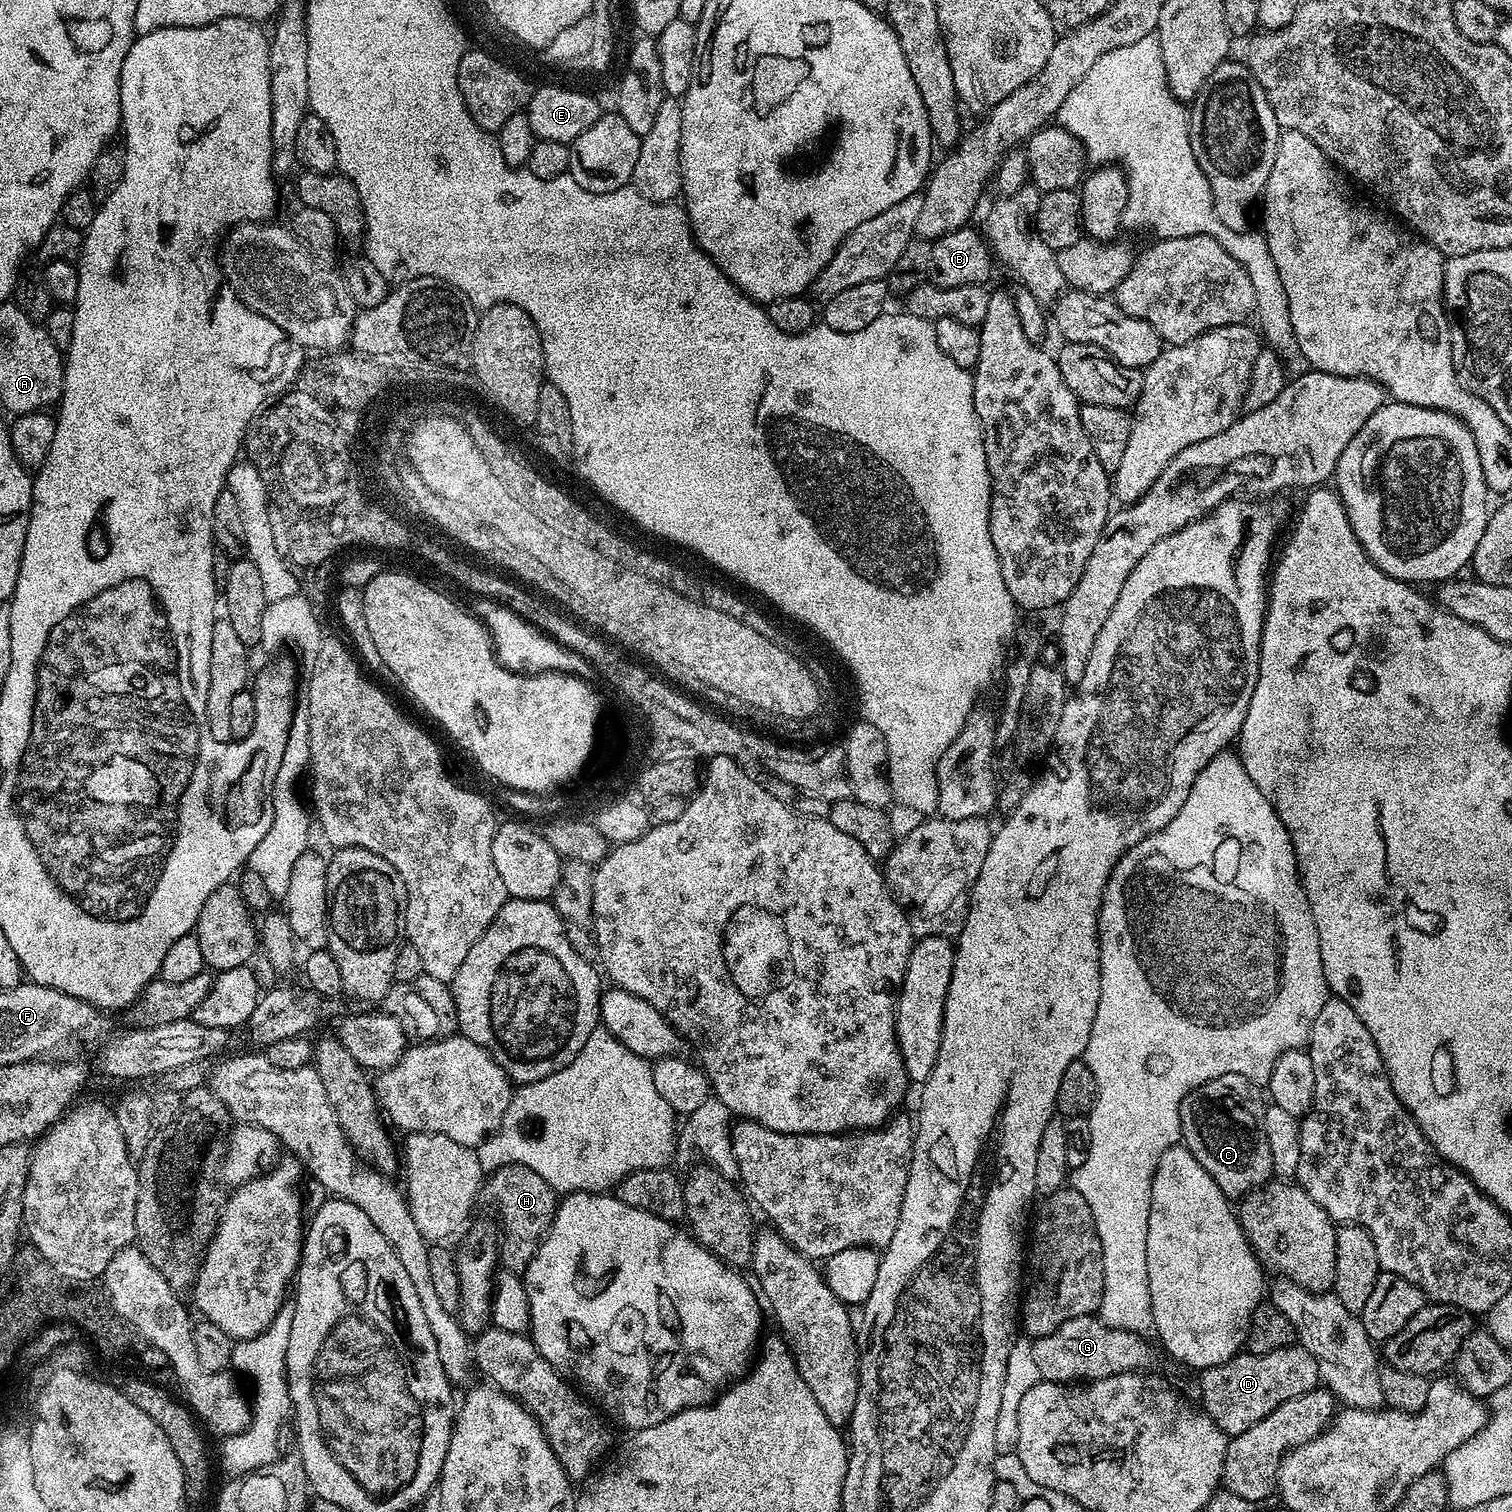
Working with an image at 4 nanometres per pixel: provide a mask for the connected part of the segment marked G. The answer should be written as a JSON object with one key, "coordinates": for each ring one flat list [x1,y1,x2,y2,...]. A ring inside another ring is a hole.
{"coordinates":[[1095,1315,1082,1316,1079,1320,1062,1322,1058,1330,1032,1340,1034,1361,1041,1380,1055,1384,1070,1384,1110,1378,1114,1374,1139,1373,1152,1360,1152,1348,1145,1337,1107,1328]]}

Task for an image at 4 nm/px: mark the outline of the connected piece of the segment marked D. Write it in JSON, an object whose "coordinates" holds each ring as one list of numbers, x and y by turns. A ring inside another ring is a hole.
{"coordinates":[[1299,1346,1279,1348,1270,1354,1257,1356,1244,1350,1218,1366,1203,1369,1199,1376,1199,1403,1204,1413,1214,1418,1214,1422,1230,1438,1250,1430,1254,1422,1262,1422,1262,1418,1278,1410,1282,1402,1290,1402,1290,1398,1298,1398,1320,1384,1318,1362,1314,1362,1314,1354]]}

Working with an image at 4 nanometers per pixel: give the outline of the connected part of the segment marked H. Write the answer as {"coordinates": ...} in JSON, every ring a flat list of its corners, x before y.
{"coordinates":[[507,1164,485,1179,482,1196,494,1207,500,1208,500,1220,504,1223,504,1232,502,1228,498,1240,499,1267,505,1272,524,1273,556,1217,558,1194,549,1186,546,1178,542,1178,542,1174,534,1174,530,1166]]}

